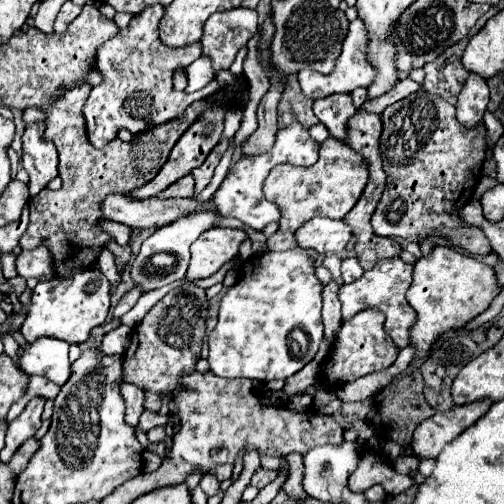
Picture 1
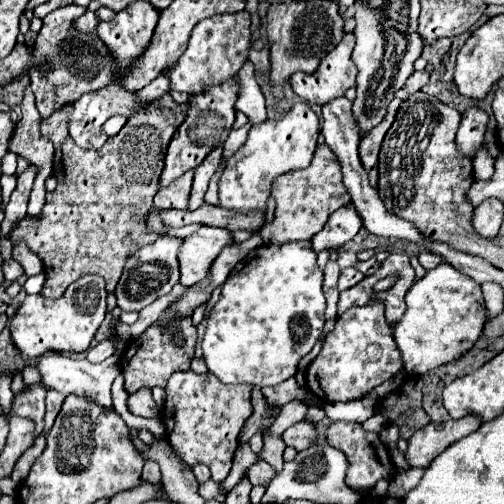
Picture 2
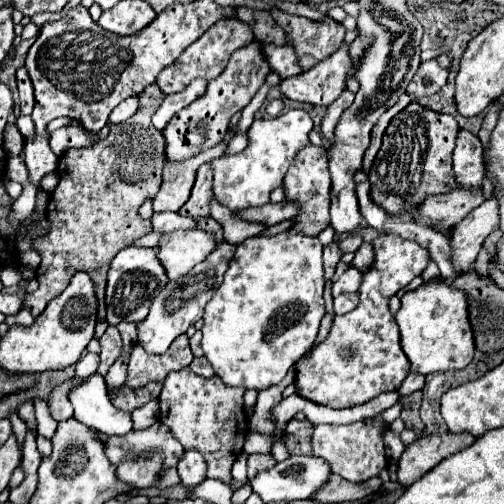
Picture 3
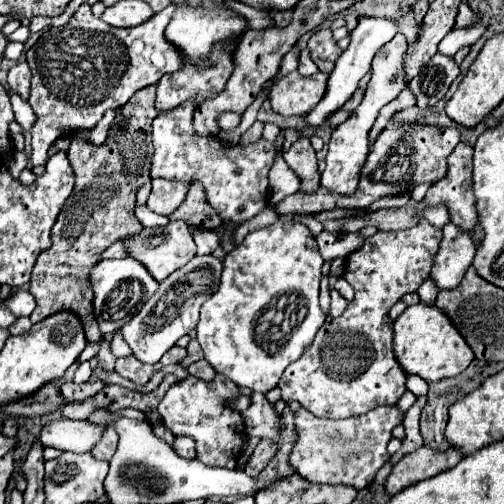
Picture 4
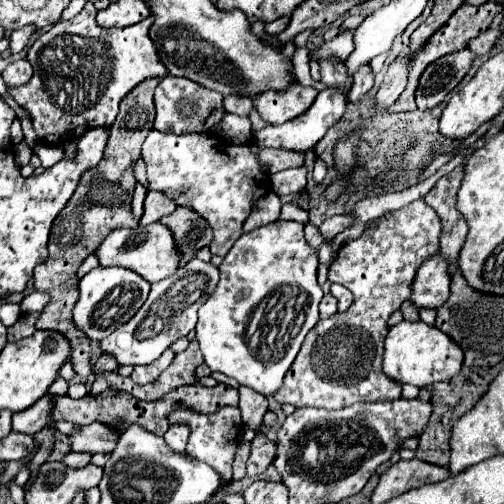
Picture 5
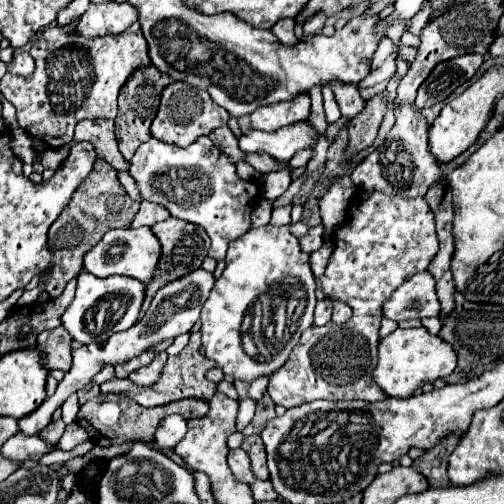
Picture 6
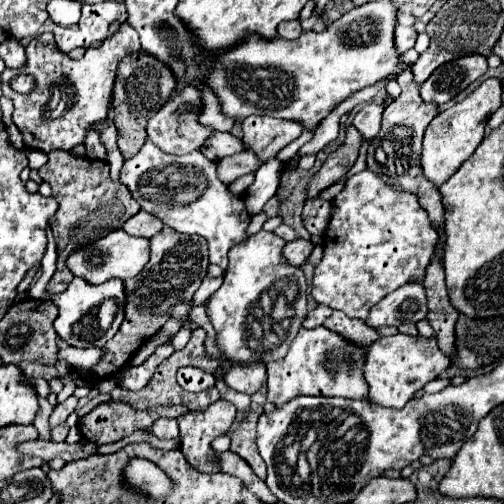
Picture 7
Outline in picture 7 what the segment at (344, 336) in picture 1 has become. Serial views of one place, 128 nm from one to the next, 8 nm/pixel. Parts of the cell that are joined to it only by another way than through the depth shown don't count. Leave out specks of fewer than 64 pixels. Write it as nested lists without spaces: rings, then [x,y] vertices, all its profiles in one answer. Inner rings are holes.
[[[364,170],[348,178],[344,190],[332,202],[324,258],[314,270],[312,296],[318,304],[366,322],[370,308],[384,296],[408,280],[424,278],[436,240],[438,232],[416,196],[394,190],[374,172]],[[324,326],[314,330],[302,328],[282,362],[268,364],[268,400],[282,406],[296,396],[342,396],[352,400],[368,400],[368,384],[364,380],[368,348],[346,340],[342,334]]]

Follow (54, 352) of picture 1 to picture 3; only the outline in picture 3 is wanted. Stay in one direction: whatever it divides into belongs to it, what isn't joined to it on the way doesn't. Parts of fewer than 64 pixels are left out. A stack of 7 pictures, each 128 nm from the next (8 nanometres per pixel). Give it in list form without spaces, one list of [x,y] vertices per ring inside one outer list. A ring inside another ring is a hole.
[[[94,372],[80,384],[74,384],[68,390],[68,398],[74,406],[74,416],[82,424],[100,430],[102,434],[116,436],[124,436],[132,430],[130,416],[112,404],[106,378],[102,374]]]

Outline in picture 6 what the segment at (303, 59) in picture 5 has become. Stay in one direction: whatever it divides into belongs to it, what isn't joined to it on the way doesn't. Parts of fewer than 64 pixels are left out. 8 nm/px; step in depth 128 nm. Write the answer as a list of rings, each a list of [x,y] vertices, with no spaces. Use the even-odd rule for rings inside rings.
[[[324,86],[322,89],[323,106],[328,123],[336,122],[342,115],[338,104],[336,103],[334,93],[329,86]]]

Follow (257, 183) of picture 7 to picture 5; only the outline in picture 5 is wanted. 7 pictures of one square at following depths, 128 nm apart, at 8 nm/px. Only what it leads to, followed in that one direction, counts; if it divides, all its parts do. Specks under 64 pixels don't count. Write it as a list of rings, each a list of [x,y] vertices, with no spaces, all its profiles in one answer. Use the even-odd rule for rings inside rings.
[[[324,88],[316,96],[314,104],[304,114],[300,114],[296,120],[290,120],[286,124],[268,126],[260,132],[254,132],[254,142],[262,148],[266,148],[266,146],[268,148],[288,148],[288,150],[300,150],[300,152],[310,150],[328,132],[328,128],[334,126],[342,118],[342,114],[346,110],[346,96],[344,94],[346,92],[338,90],[338,88]]]

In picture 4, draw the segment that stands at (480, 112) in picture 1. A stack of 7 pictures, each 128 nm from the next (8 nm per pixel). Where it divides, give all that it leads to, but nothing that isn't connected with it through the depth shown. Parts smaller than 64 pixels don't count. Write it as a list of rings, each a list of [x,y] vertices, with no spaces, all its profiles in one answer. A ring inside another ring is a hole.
[[[460,142],[448,156],[448,176],[430,186],[424,196],[426,204],[448,204],[450,222],[472,230],[476,226],[476,196],[472,188],[474,148]]]

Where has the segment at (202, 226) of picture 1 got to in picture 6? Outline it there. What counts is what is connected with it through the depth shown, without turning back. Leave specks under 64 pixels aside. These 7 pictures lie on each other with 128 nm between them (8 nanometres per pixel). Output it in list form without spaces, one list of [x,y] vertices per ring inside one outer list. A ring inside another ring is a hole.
[[[80,272],[76,296],[62,316],[62,326],[80,344],[108,340],[108,336],[124,328],[130,328],[138,320],[144,296],[146,296],[146,286],[136,278],[118,274],[108,278],[98,278],[90,272]]]

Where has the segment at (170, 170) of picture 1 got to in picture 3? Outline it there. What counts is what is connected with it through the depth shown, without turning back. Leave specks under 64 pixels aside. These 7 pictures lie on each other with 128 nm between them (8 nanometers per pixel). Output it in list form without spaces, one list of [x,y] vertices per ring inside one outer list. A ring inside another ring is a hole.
[[[252,42],[248,44],[248,48],[240,48],[240,52],[234,52],[226,70],[218,78],[208,82],[206,92],[200,98],[196,98],[188,108],[180,110],[164,128],[168,162],[188,160],[220,144],[228,134],[230,118],[252,100],[252,96],[264,84],[268,72],[270,72],[270,66],[262,54],[262,42]]]

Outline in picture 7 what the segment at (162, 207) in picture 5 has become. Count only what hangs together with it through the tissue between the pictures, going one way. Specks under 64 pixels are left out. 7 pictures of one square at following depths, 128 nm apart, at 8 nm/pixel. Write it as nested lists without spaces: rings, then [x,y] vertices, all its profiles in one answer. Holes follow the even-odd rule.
[[[140,210],[138,214],[134,214],[130,220],[126,220],[126,224],[122,226],[128,234],[132,236],[148,236],[152,238],[154,232],[160,232],[162,230],[162,222],[158,216],[146,212],[146,210]]]

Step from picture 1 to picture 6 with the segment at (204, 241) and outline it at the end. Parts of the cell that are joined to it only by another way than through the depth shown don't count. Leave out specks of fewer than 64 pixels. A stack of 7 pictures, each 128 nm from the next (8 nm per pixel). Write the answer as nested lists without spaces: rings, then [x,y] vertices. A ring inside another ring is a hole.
[[[142,226],[142,228],[124,228],[124,230],[110,230],[104,234],[104,238],[84,256],[84,268],[86,272],[106,278],[112,274],[122,274],[122,276],[132,276],[144,284],[150,284],[154,278],[154,272],[158,268],[160,260],[160,240],[152,232],[152,228]]]

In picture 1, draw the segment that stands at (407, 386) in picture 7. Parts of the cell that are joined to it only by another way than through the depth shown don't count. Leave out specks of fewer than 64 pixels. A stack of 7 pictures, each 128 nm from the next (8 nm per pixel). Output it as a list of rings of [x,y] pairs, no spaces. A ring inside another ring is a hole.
[[[434,246],[428,256],[416,260],[412,284],[406,292],[406,300],[418,312],[418,322],[410,336],[410,342],[416,346],[416,356],[430,352],[430,346],[442,332],[462,328],[466,322],[482,314],[500,294],[500,290],[502,288],[492,266],[450,246]]]

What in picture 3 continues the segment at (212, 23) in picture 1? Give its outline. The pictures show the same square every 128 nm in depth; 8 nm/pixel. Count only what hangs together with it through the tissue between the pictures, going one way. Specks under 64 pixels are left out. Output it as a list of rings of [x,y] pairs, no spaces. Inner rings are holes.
[[[224,18],[224,20],[218,20],[216,24],[212,24],[198,40],[194,40],[184,52],[182,56],[168,68],[164,68],[156,80],[156,84],[160,86],[160,90],[164,94],[174,94],[174,92],[180,92],[184,90],[194,78],[204,78],[204,80],[212,80],[216,78],[228,64],[232,52],[248,46],[250,42],[254,40],[254,34],[252,34],[252,28],[238,20],[238,18]]]

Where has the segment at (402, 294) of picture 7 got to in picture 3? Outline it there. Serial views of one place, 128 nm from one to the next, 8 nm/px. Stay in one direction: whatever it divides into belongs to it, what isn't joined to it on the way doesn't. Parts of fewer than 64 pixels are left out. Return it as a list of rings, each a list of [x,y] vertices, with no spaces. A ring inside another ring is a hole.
[[[490,198],[478,208],[474,208],[460,224],[454,226],[450,244],[454,252],[454,264],[458,272],[466,272],[470,264],[476,260],[482,242],[500,228],[500,212],[498,200]]]

